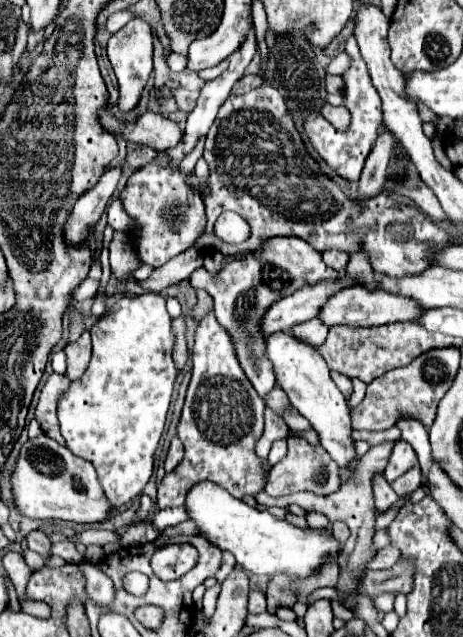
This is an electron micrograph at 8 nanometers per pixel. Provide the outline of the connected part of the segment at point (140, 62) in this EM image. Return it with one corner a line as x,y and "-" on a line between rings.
130,19
118,33
114,33
108,39
106,51
108,51
108,59
112,63
112,69
116,73
116,79
118,79
118,91
120,91
118,109
122,113
128,113
138,105
142,91
146,87
146,81
152,73
152,31
150,31
150,25
142,19

